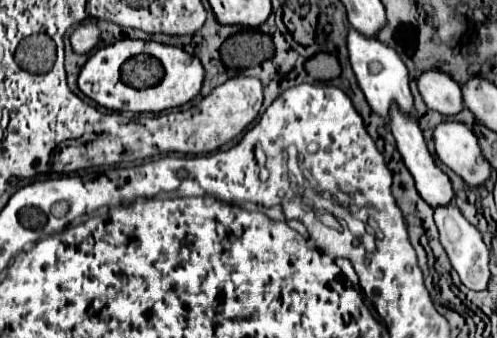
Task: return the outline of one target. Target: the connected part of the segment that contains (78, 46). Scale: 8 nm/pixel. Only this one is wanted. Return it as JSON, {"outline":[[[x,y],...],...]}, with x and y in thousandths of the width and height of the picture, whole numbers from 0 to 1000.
{"outline":[[[187,62],[155,74],[143,104],[143,133],[147,151],[155,157],[179,157],[195,133],[195,121],[199,121],[199,80]]]}

